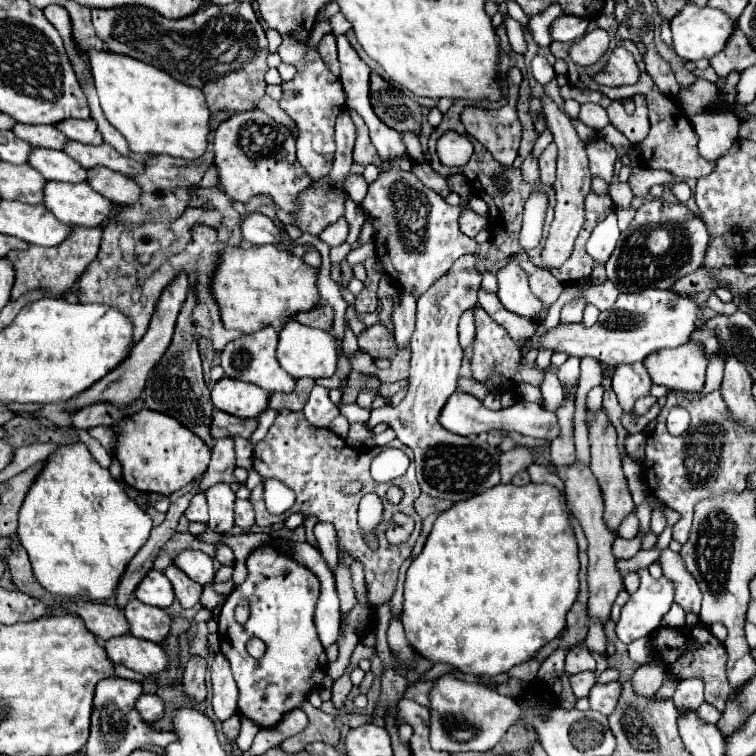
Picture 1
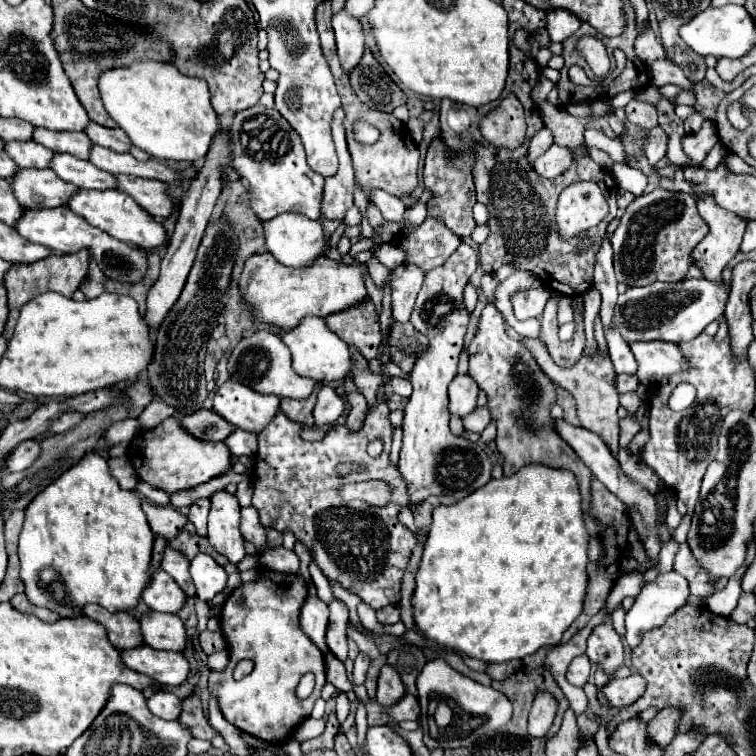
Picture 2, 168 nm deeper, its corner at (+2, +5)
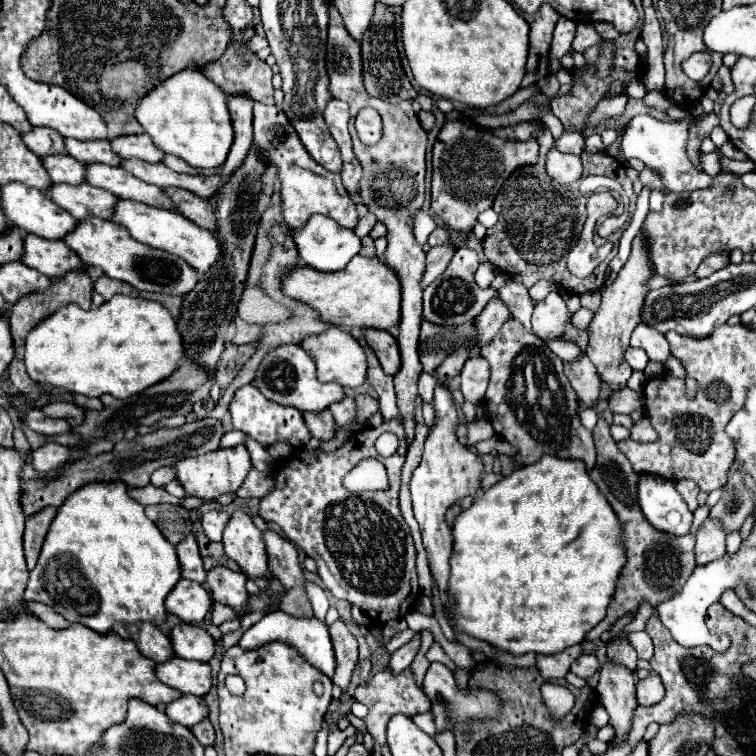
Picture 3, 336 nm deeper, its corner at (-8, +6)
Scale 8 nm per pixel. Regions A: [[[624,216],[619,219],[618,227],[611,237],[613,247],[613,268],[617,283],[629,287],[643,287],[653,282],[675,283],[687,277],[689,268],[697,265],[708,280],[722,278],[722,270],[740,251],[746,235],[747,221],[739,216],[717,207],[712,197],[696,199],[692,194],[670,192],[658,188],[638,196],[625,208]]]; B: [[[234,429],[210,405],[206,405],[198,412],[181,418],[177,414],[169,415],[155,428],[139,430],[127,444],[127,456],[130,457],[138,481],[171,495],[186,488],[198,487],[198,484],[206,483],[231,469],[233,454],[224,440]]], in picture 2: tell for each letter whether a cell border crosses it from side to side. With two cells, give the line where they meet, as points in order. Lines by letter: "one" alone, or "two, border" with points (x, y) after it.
A: two, border (697, 199), (697, 212), (705, 222), (708, 230), (691, 251), (691, 257), (695, 264)
B: two, border (180, 418), (179, 424), (196, 438), (206, 439), (211, 442), (223, 442)

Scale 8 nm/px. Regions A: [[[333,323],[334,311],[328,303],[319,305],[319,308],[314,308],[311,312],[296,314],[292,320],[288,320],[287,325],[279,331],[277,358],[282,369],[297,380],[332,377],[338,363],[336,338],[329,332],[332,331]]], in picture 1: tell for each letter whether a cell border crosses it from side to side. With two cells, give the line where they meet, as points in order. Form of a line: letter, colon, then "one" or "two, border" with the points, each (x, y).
A: two, border (293, 319), (311, 326), (328, 332)

